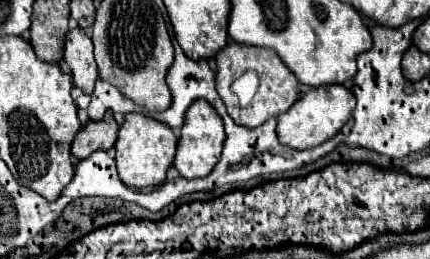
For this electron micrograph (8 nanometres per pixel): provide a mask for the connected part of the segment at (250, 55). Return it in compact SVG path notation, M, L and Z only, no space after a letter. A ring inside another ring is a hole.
M229 43L227 47L223 47L223 51L217 53L217 77L215 77L215 81L217 81L217 91L219 91L219 95L225 103L227 113L231 115L231 119L237 125L243 125L243 127L249 127L249 129L259 127L267 119L285 113L301 95L299 81L295 81L295 77L291 77L289 69L283 65L283 61L279 61L279 57L275 57L275 51L259 49L259 47L247 47L247 45L239 45L239 43ZM249 69L257 71L259 89L257 89L253 101L247 107L241 109L235 93L231 91L231 83Z

